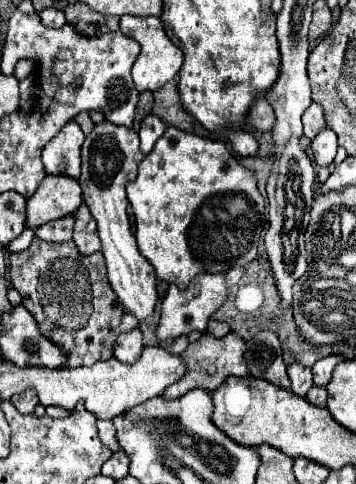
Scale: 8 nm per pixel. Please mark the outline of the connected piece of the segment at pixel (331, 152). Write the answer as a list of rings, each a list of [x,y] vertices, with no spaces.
[[[324,127],[314,139],[312,139],[312,155],[314,155],[314,163],[320,165],[320,167],[328,167],[334,157],[336,157],[336,149],[338,149],[338,143],[336,143],[336,133],[328,127]]]

